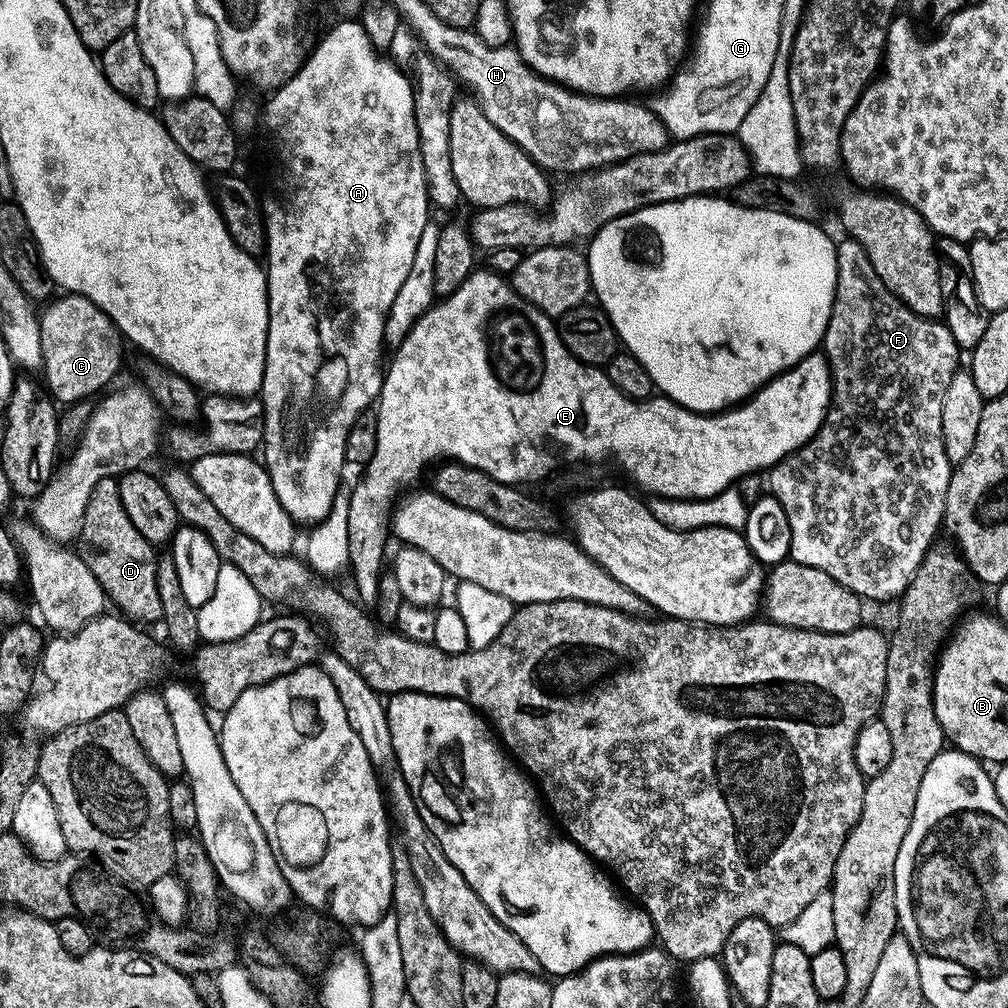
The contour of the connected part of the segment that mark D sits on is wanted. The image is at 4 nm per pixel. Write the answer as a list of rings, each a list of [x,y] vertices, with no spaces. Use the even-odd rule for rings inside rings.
[[[92,492],[84,511],[82,536],[96,547],[97,556],[90,560],[92,573],[110,600],[112,596],[113,602],[120,604],[119,611],[136,622],[159,621],[162,617],[162,598],[158,598],[156,585],[158,556],[152,553],[155,552],[153,545],[148,544],[138,530],[134,530],[134,522],[130,522],[120,496],[112,496],[112,492]]]

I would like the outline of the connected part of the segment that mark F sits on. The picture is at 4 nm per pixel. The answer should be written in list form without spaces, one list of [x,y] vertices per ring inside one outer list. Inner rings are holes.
[[[844,238],[844,241],[839,241],[836,244],[836,293],[830,310],[830,322],[824,331],[822,351],[825,358],[828,359],[828,365],[832,368],[832,383],[834,385],[832,403],[828,405],[828,412],[824,416],[824,425],[821,426],[819,433],[811,442],[804,445],[800,451],[793,452],[785,460],[781,460],[767,473],[767,476],[769,475],[768,484],[772,487],[769,489],[771,495],[775,496],[776,501],[784,507],[784,513],[790,522],[791,559],[797,560],[802,566],[810,566],[830,574],[830,578],[834,578],[834,582],[846,586],[846,590],[850,590],[854,595],[863,598],[865,601],[892,599],[892,601],[895,601],[904,595],[912,576],[920,569],[920,563],[924,561],[928,549],[933,547],[934,541],[937,539],[937,537],[935,538],[936,531],[941,531],[942,528],[944,499],[948,493],[948,483],[952,477],[954,465],[947,460],[944,453],[942,422],[938,418],[932,418],[932,420],[920,419],[924,416],[924,407],[927,404],[936,406],[941,403],[950,380],[954,378],[957,369],[961,367],[960,356],[962,356],[962,350],[954,342],[954,334],[950,334],[947,324],[939,319],[920,316],[916,312],[911,312],[878,278],[874,266],[870,266],[870,258],[866,258],[866,250],[862,250],[859,242],[851,238]],[[856,428],[866,428],[866,432],[860,430],[860,434],[866,434],[866,438],[870,436],[868,432],[872,428],[888,430],[888,436],[892,436],[892,440],[882,450],[874,452],[872,460],[868,462],[868,466],[864,468],[864,472],[858,478],[856,478]]]

